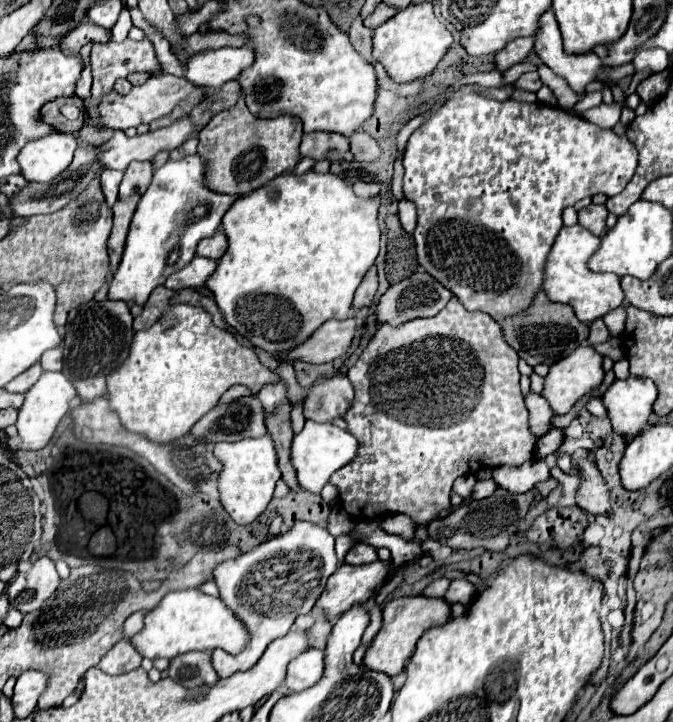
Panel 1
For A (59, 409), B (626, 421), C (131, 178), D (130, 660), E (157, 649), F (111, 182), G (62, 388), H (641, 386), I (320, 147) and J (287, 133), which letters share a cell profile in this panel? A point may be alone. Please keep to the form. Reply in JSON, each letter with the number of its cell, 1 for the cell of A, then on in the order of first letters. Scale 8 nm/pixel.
{"A":1,"B":2,"C":3,"D":4,"E":5,"F":6,"G":1,"H":2,"I":7,"J":8}

